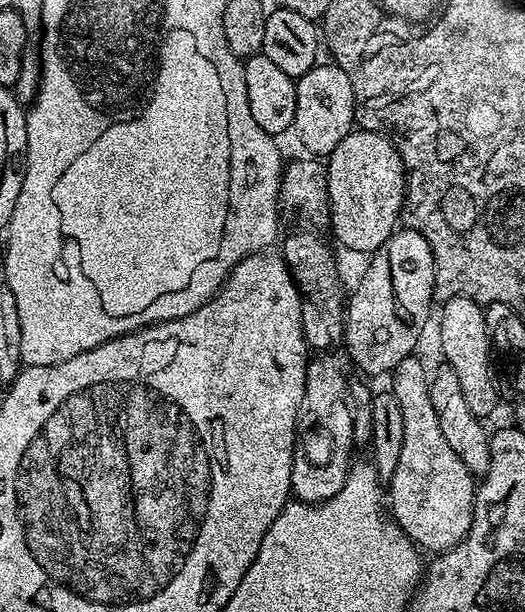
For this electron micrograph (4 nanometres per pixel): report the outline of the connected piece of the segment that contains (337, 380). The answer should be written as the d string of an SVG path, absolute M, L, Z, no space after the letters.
M332 358L309 359L306 370L306 386L300 403L300 417L296 419L296 449L292 455L292 491L297 501L320 504L334 498L348 477L348 469L354 463L352 456L352 408L348 405L348 384L340 368Z

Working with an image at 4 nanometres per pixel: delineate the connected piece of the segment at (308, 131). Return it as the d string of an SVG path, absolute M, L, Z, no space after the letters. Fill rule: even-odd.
M334 62L317 63L306 74L296 80L296 122L294 133L305 148L305 153L316 158L327 158L354 130L356 124L356 99L354 86L346 74L346 70L339 68Z

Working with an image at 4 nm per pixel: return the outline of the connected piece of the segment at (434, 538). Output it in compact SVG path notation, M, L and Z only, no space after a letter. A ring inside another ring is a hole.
M413 354L404 358L390 374L390 380L390 390L398 399L402 411L402 426L405 427L397 469L388 481L390 514L417 547L426 548L432 551L432 554L447 552L459 545L468 535L473 520L476 480L442 434L440 420L431 400L430 376L418 356Z

